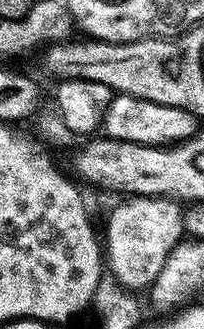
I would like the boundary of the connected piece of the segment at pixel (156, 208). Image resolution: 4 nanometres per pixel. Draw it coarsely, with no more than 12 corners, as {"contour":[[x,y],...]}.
{"contour":[[136,195],[110,211],[108,271],[131,292],[156,281],[184,238],[173,198]]}

